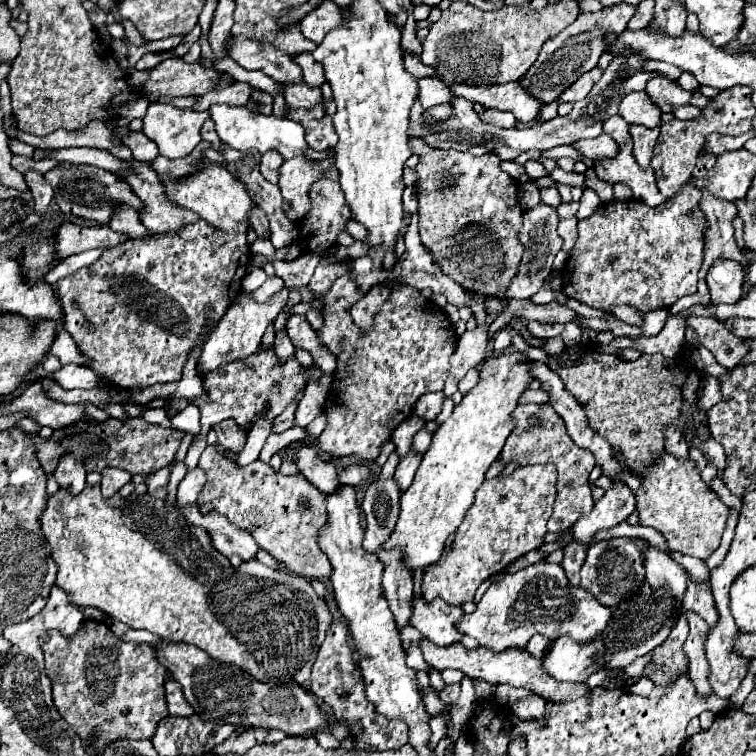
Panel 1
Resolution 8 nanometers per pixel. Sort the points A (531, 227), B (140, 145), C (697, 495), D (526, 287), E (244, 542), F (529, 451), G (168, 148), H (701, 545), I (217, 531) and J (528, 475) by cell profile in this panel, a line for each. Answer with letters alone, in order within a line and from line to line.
A D
B
C H
E I
F
G
J

